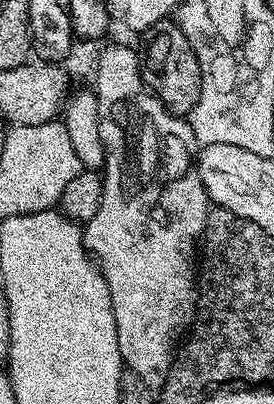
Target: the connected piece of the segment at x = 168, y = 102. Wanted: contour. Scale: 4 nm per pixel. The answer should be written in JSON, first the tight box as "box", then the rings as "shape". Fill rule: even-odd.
{"box":[139,19,202,117],"shape":[[[166,19],[147,29],[142,40],[139,70],[143,73],[143,81],[172,116],[186,117],[193,106],[197,106],[202,88],[201,66],[197,62],[197,54],[193,54],[193,46],[189,46],[189,38],[185,38],[178,23]]]}

